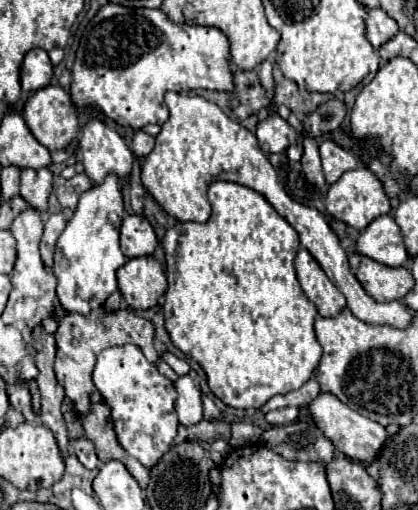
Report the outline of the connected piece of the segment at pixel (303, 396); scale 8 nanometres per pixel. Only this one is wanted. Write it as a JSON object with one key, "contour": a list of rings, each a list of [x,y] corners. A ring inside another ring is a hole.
{"contour":[[[312,377],[308,383],[304,383],[298,391],[292,391],[292,393],[286,393],[286,395],[276,395],[272,397],[264,407],[262,407],[262,413],[268,413],[276,407],[286,407],[286,405],[294,405],[294,407],[306,407],[312,399],[316,399],[320,395],[320,385],[318,381]]]}

